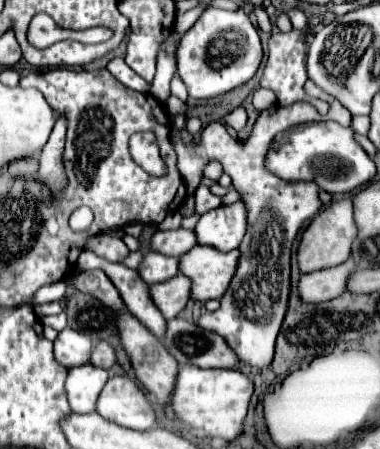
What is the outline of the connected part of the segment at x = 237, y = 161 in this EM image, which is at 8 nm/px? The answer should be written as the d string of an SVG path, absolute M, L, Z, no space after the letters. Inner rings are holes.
M331 96L331 110L327 116L321 116L313 106L305 102L295 102L293 106L271 106L259 112L251 134L245 140L237 140L229 136L227 128L221 122L211 122L203 128L199 142L185 144L181 138L181 130L172 129L173 146L177 152L177 170L183 178L187 194L193 195L203 177L203 170L211 160L217 160L225 174L231 176L233 188L239 192L241 202L247 208L247 232L243 242L239 244L239 262L235 276L221 298L221 308L215 312L207 312L199 319L199 326L203 330L213 331L227 340L233 352L239 356L241 362L257 368L265 368L271 364L275 354L275 338L279 334L287 298L289 298L289 258L291 258L291 244L301 228L301 224L313 218L319 208L319 186L313 182L297 182L289 184L275 174L267 172L265 168L265 152L269 150L277 132L287 128L305 124L305 122L319 122L321 118L335 120L343 126L349 126L351 114L345 106Z

